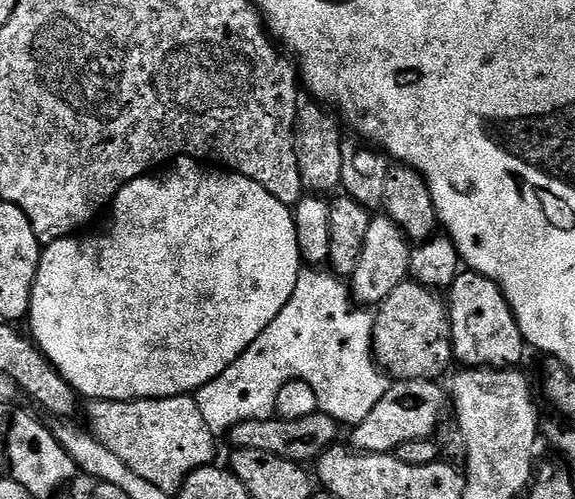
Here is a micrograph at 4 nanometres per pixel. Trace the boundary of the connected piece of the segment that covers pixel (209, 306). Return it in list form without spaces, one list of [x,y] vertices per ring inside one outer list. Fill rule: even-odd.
[[[181,156],[170,166],[162,169],[163,176],[155,176],[159,174],[148,174],[146,176],[138,176],[133,182],[129,182],[115,195],[111,201],[109,208],[111,212],[111,225],[108,226],[107,232],[103,232],[100,236],[87,236],[84,240],[80,238],[68,238],[58,240],[52,244],[46,245],[42,249],[39,257],[39,269],[35,275],[35,285],[33,286],[33,294],[31,295],[31,310],[29,313],[29,321],[31,320],[30,335],[33,337],[40,350],[49,358],[49,362],[56,370],[59,371],[72,385],[80,397],[88,400],[147,400],[147,399],[167,399],[170,396],[186,396],[199,391],[201,386],[205,386],[209,382],[213,382],[225,370],[229,370],[229,366],[233,366],[233,362],[237,362],[237,358],[241,358],[241,354],[245,354],[245,350],[249,350],[249,346],[253,346],[253,342],[257,342],[257,338],[261,338],[261,334],[265,330],[265,326],[269,326],[269,322],[273,322],[273,318],[277,318],[277,314],[281,314],[281,310],[285,310],[285,302],[289,302],[289,298],[293,298],[293,290],[297,286],[297,278],[301,274],[301,261],[299,258],[299,247],[297,246],[297,230],[295,229],[295,218],[292,209],[286,204],[282,204],[273,194],[269,194],[269,190],[265,190],[265,186],[261,186],[253,178],[243,176],[240,172],[232,172],[224,170],[222,167],[206,168],[206,163],[200,162],[193,156]]]

